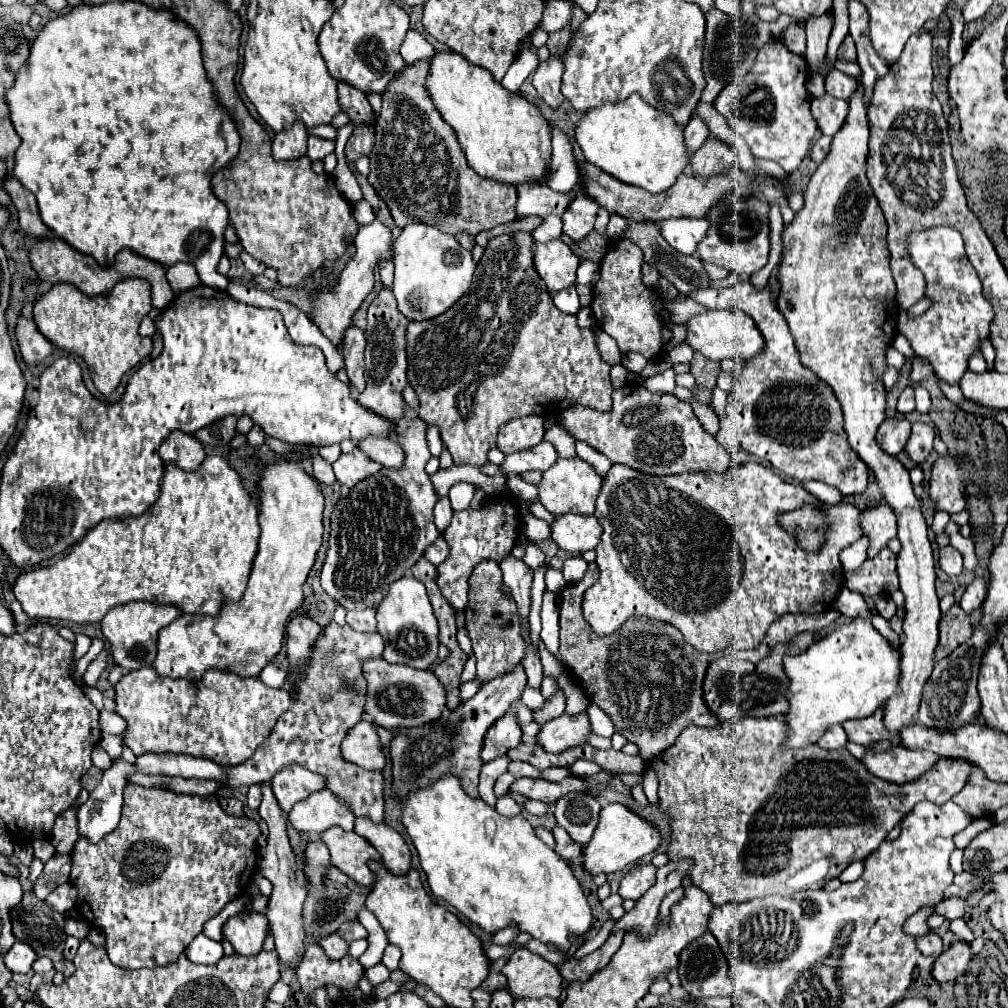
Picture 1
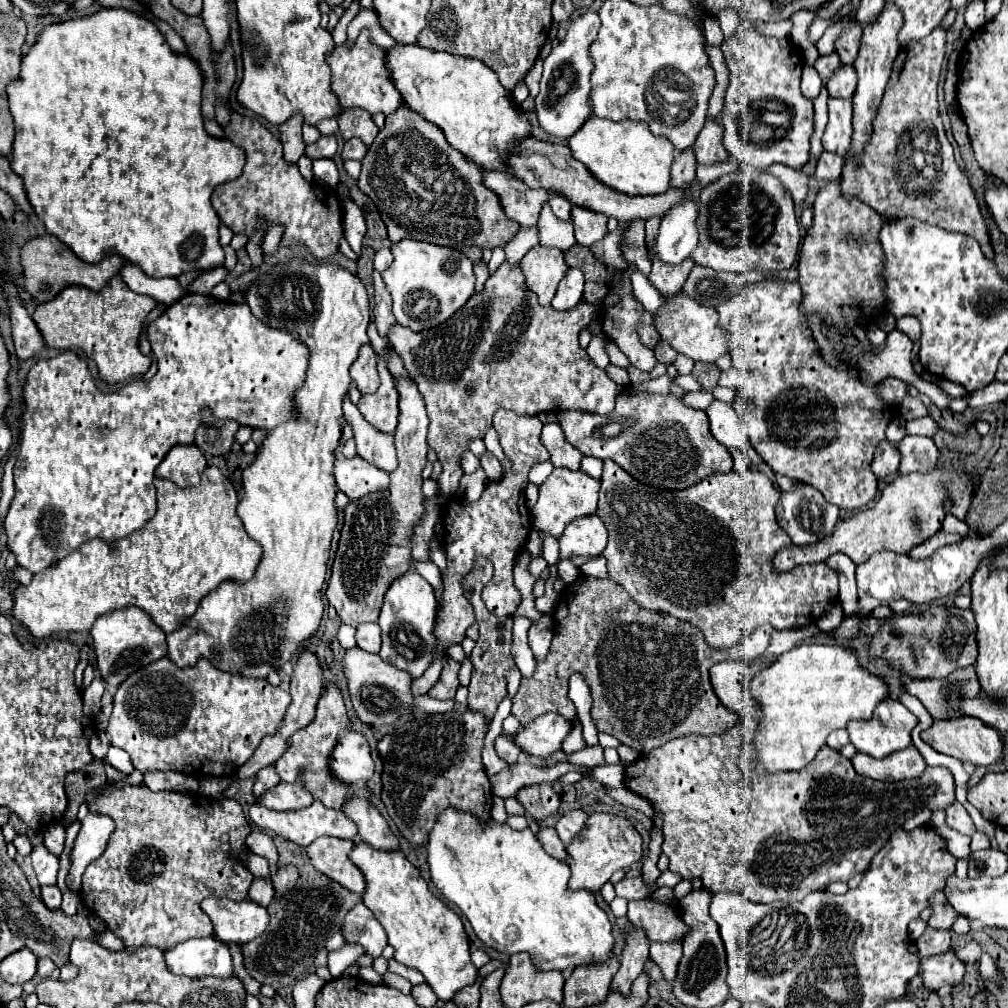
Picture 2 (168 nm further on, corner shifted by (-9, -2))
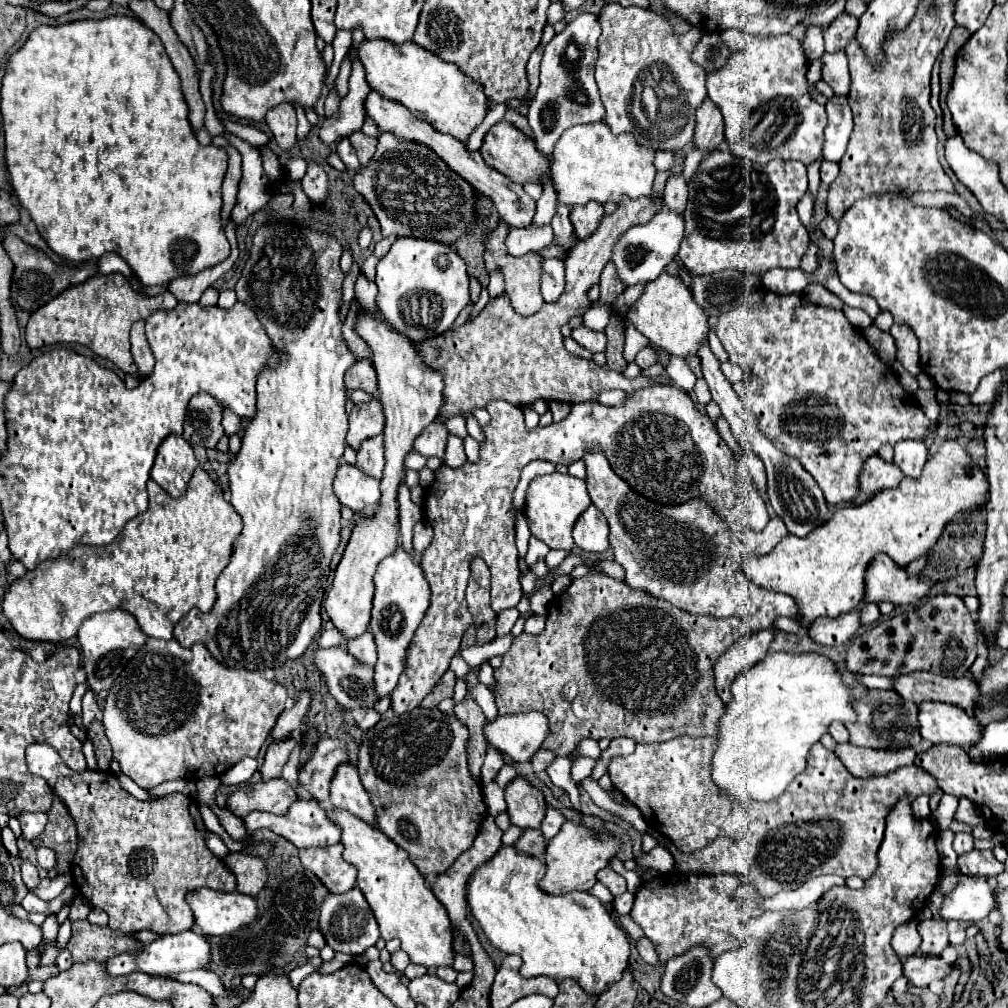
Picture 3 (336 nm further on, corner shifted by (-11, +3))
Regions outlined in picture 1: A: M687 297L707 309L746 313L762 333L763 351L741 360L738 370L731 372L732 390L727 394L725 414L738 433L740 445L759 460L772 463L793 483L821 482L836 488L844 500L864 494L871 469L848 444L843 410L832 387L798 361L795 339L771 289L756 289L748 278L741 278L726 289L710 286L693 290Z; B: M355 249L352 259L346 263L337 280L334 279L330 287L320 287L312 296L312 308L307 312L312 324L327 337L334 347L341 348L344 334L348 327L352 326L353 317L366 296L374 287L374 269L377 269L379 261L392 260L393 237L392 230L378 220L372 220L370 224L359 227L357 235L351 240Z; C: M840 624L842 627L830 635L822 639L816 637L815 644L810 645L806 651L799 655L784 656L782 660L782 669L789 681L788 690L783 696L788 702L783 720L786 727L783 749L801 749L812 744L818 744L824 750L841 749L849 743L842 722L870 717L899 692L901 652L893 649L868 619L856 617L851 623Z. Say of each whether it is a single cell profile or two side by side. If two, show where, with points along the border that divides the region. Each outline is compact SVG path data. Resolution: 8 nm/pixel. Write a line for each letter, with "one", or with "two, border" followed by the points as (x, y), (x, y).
A: one
B: one
C: two, border (840, 724), (832, 724), (819, 737), (817, 743)

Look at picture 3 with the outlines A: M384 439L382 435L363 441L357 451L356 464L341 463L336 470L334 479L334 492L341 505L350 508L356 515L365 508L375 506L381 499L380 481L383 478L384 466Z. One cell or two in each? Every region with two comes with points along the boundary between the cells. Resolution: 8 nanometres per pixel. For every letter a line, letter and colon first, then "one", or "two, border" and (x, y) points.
A: two, border (354, 466), (367, 474), (379, 481)

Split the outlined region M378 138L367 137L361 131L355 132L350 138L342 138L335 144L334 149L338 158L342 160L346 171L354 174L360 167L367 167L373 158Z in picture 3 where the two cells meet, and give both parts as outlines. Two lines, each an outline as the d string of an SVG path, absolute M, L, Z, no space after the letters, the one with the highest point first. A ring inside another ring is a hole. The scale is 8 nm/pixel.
M358 131L348 139L353 149L355 149L356 158L358 159L360 167L367 167L376 152L378 138L367 137L365 134L361 133L361 131Z
M342 138L341 141L335 144L334 149L338 158L342 160L343 165L346 167L346 171L354 174L360 169L360 164L356 158L355 149L349 139Z

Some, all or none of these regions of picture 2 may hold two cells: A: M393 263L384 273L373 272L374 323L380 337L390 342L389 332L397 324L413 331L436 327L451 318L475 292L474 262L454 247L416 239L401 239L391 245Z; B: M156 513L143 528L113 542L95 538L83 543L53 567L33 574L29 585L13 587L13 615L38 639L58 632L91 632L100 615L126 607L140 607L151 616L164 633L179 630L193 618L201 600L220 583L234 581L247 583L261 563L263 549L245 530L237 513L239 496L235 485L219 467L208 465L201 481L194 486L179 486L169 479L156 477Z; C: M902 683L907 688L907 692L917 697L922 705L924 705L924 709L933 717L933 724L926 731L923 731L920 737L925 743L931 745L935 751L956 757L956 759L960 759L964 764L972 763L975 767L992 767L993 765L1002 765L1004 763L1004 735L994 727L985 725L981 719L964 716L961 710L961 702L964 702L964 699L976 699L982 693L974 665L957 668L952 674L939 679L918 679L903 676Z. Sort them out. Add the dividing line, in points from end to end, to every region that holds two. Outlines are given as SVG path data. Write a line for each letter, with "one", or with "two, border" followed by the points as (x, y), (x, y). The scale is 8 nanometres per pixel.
A: two, border (382, 274), (382, 279), (392, 299), (391, 312), (397, 323)
B: one
C: two, border (963, 716), (948, 718), (933, 720)

